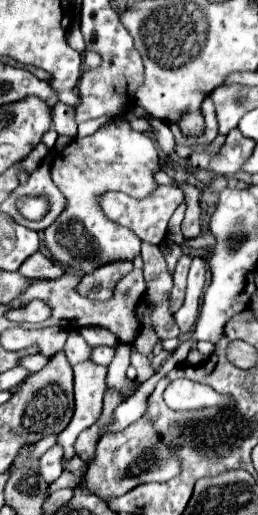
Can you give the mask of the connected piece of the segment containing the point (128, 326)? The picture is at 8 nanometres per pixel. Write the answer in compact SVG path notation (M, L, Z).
M132 270L128 276L124 276L124 280L120 280L120 284L114 290L116 300L106 300L106 302L88 300L88 298L76 294L76 290L74 290L76 284L78 284L78 276L72 276L72 274L64 274L60 280L34 280L32 282L32 288L24 296L20 296L20 300L24 302L22 306L26 306L34 298L40 298L52 308L50 318L40 324L34 324L34 328L46 328L46 326L54 326L54 324L58 324L58 326L66 324L66 326L78 326L78 328L80 328L80 324L82 324L82 328L84 326L100 326L100 328L114 332L122 344L130 344L136 340L136 336L140 332L140 322L136 318L136 304L140 302L140 298L144 296L144 290L146 290L142 270Z

